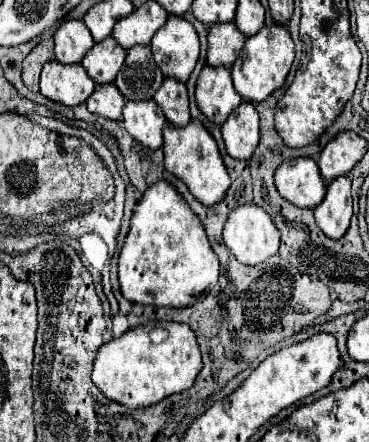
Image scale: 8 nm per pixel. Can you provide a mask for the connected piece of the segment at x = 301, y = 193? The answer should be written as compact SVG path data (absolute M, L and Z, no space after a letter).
M310 157L284 161L274 173L274 183L286 201L304 209L314 209L326 195L326 183Z

